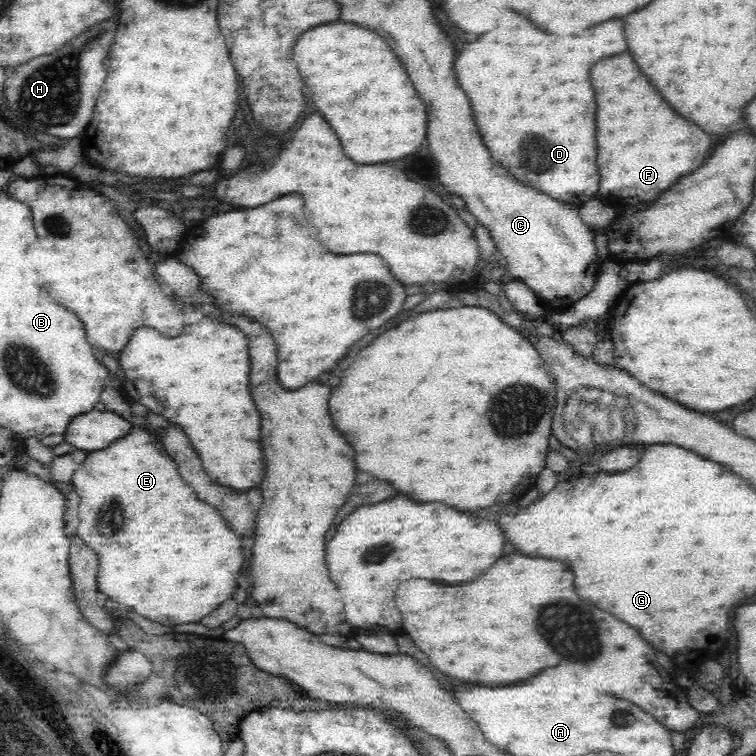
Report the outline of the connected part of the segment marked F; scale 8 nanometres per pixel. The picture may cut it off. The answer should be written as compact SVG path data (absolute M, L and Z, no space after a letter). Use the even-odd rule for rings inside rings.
M628 50L598 60L592 66L592 86L598 102L596 140L598 140L598 166L602 174L600 194L604 198L620 206L634 206L638 202L656 200L660 194L664 194L664 190L670 190L682 176L692 174L696 168L700 168L706 162L708 152L712 148L712 138L704 134L700 128L696 128L694 124L686 122L664 102L664 98L660 98L660 92L648 82L648 78L636 66Z

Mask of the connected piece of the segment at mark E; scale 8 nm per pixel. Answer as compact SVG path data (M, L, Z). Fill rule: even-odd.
M131 425L129 433L124 437L117 438L112 444L108 445L102 450L87 451L84 462L80 468L74 472L71 483L73 488L79 494L79 510L78 519L80 520L79 530L77 536L88 546L96 552L98 560L100 560L100 572L98 572L97 582L99 592L110 596L110 600L118 600L130 608L134 608L134 612L142 614L150 620L156 620L160 624L172 626L172 624L182 624L182 622L192 622L192 620L200 620L204 618L212 610L218 608L224 600L228 600L228 596L234 594L234 590L238 588L238 574L242 568L242 561L244 560L242 539L240 534L233 532L230 526L225 522L224 518L218 514L218 510L214 510L212 506L208 506L206 502L202 502L198 498L198 494L182 480L176 462L166 456L160 440L156 436L152 436L152 432L148 432L148 427L142 425ZM106 512L112 512L114 516L122 518L102 518Z

